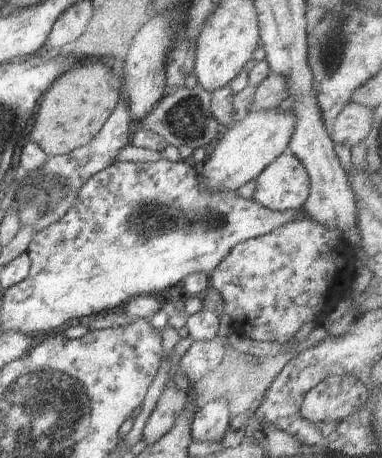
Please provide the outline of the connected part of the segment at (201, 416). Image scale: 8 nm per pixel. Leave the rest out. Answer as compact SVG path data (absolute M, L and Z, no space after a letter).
M216 399L201 404L191 422L192 442L220 442L230 422L228 402Z

